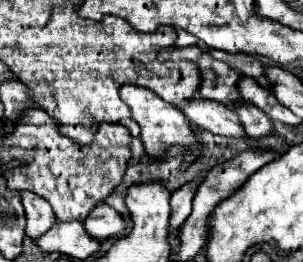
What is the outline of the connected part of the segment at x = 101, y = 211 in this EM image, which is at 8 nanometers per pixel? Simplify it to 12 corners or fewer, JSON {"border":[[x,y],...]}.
{"border":[[99,205],[89,213],[83,227],[101,241],[121,233],[121,215]]}

